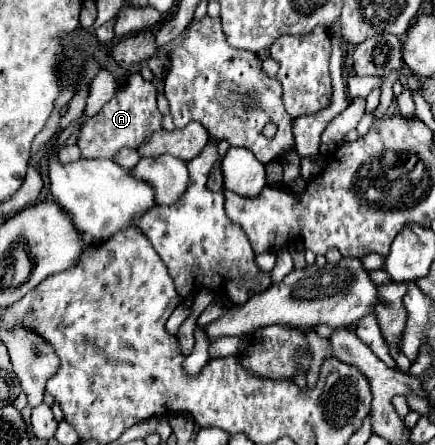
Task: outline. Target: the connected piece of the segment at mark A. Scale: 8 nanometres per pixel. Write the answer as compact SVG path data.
M131 74L115 96L99 110L97 116L89 118L77 138L77 146L81 150L81 158L113 158L121 148L139 148L141 142L153 132L161 130L161 114L155 102L157 90L151 82L143 80L141 74Z

